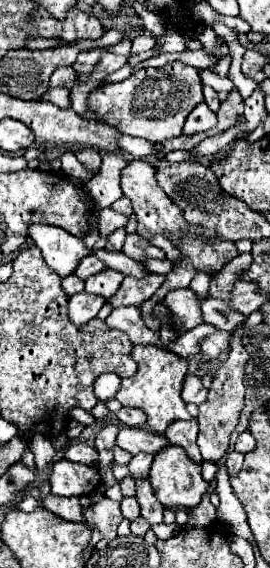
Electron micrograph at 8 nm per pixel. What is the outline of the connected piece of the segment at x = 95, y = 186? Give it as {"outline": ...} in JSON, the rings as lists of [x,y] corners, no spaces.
{"outline":[[[119,154],[103,156],[103,166],[101,166],[99,174],[83,186],[87,196],[91,198],[91,204],[95,210],[103,210],[121,198],[123,192],[119,188],[119,172],[121,172],[121,168],[127,166],[127,162],[129,160]]]}

